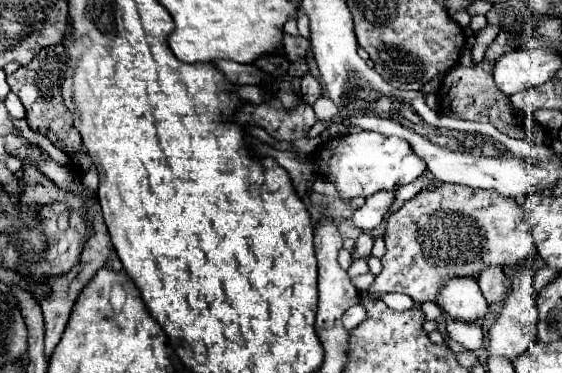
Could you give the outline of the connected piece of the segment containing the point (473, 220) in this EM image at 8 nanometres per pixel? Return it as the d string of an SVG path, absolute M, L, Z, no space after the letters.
M435 181L431 187L419 191L413 199L405 201L401 209L393 211L387 217L387 229L383 237L387 243L387 253L381 257L383 271L375 277L369 291L363 293L363 297L369 299L381 299L381 295L385 293L405 293L417 303L437 303L439 291L443 289L447 279L479 277L479 273L491 265L521 267L531 257L537 257L531 233L527 233L527 221L523 221L523 211L513 199L457 183Z

